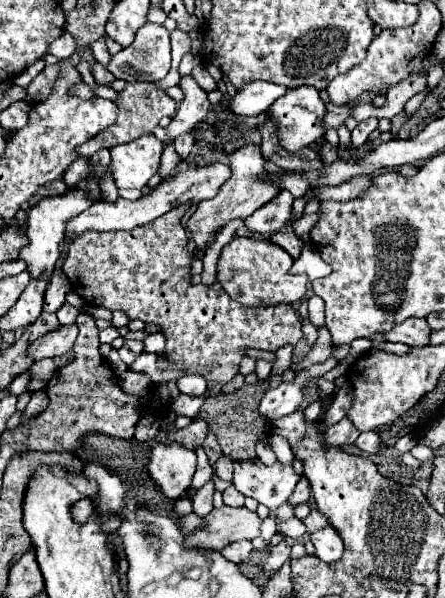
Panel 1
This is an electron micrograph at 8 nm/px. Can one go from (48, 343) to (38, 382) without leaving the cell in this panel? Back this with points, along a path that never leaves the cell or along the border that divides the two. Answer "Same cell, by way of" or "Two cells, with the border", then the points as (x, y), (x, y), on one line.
Two cells, with the border (34, 361), (39, 361), (45, 358), (53, 359)

